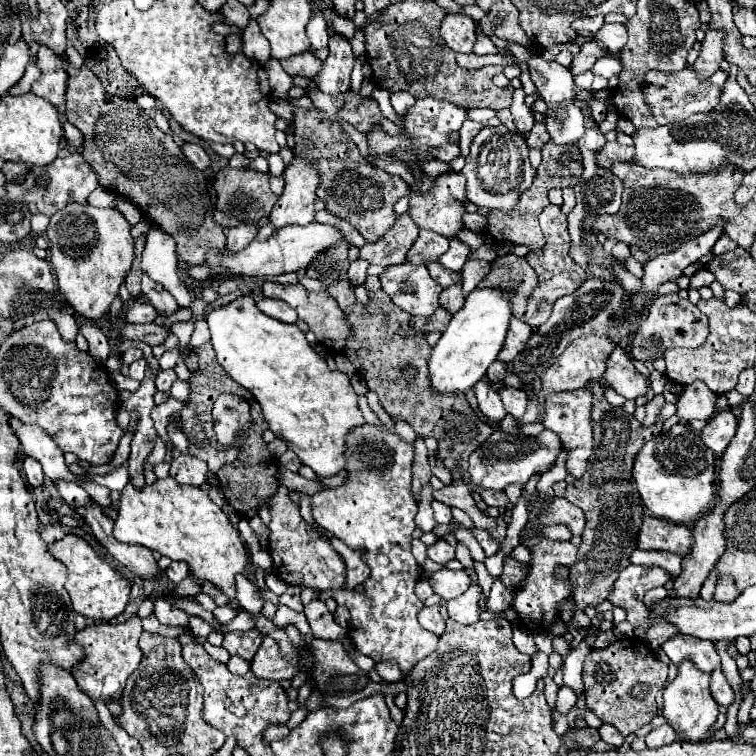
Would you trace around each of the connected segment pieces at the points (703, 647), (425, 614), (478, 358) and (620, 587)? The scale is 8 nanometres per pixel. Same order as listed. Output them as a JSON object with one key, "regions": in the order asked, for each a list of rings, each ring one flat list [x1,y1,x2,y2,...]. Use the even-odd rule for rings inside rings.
{"regions":[[[677,634,669,642,665,642,661,648,669,656,669,660,677,666,681,662,689,660,707,674,711,674,717,666,721,666,721,660,719,660,719,654,717,654,713,642,701,642,699,638,689,638,689,636]],[[441,606,423,608,423,610,419,612,419,624,421,624,425,630,429,630,429,632,441,636,443,630,445,630,445,620,443,620,439,608,441,608]],[[483,288,473,290,459,312,453,314,447,330,431,350,429,372,431,384,439,392,465,392,475,386,487,372,487,368,497,360,497,354,503,348,509,320,513,316,513,302,507,290,501,288]],[[627,566,615,580,607,600,621,606,627,612,627,622,633,628,641,628,647,624,649,614,643,604,645,592,657,586,665,586,667,580,671,580,671,576,661,568]]]}

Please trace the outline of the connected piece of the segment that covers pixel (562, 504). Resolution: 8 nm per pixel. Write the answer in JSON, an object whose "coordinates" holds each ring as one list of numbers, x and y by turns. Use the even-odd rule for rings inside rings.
{"coordinates":[[533,492,527,498,527,512,537,512,537,520,543,526,555,526,565,524,573,536,579,536,585,528,585,516,579,506,573,506,565,498,553,496,551,500,541,498,539,492],[541,508,541,510,537,510]]}

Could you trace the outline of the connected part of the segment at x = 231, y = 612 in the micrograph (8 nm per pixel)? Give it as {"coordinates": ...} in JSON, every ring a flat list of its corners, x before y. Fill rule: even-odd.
{"coordinates":[[227,604,227,606,217,608,213,614,215,614,215,618,217,618,217,620,221,620,223,624,229,624,229,622,237,616,237,610,235,610,231,604]]}

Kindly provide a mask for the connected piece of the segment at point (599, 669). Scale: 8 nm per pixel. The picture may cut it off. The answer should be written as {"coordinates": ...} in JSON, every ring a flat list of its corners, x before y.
{"coordinates":[[623,638,611,642,603,650,591,650,583,664,583,684,587,706,603,720,613,724,623,736,637,732,655,714,655,696,667,680,667,664,639,638]]}

